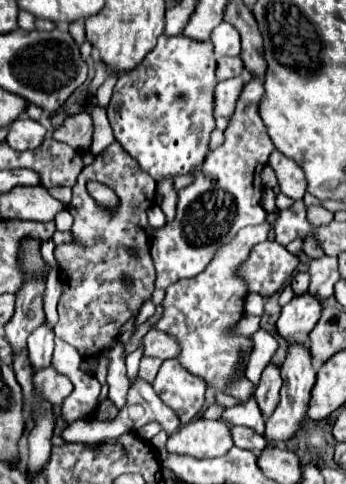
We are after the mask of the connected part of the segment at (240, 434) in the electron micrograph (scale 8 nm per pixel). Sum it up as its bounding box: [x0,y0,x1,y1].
[232,426,266,456]

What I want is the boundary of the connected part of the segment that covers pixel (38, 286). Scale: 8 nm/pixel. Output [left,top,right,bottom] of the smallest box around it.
[4,236,46,354]

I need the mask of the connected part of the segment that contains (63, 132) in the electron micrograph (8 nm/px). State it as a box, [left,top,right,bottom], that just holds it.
[52,112,94,152]

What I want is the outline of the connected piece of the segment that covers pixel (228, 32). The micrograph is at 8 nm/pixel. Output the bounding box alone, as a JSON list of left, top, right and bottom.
[212,22,240,56]

